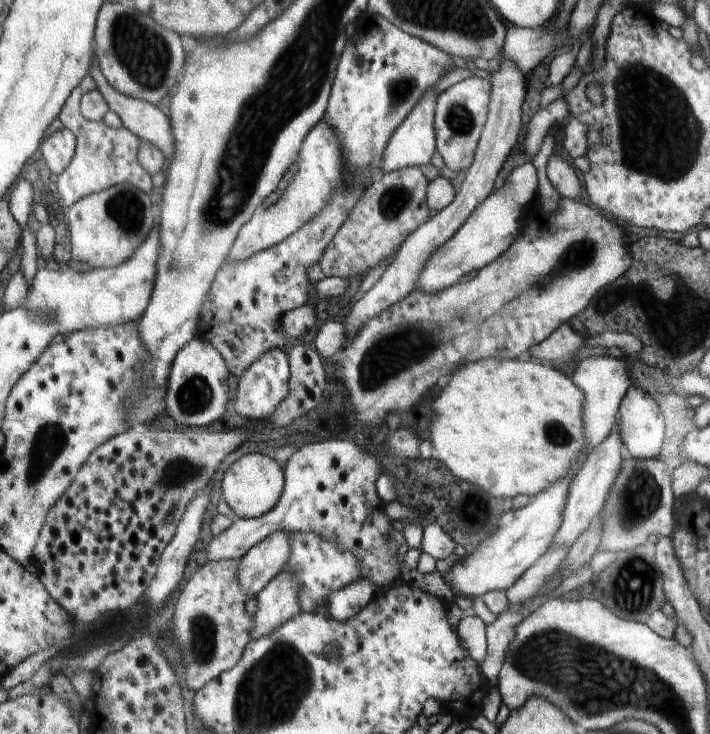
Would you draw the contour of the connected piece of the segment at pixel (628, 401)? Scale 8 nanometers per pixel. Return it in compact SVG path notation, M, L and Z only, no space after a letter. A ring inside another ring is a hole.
M631 386L619 407L618 424L625 452L635 460L651 460L659 457L665 440L665 419L651 391L644 392Z

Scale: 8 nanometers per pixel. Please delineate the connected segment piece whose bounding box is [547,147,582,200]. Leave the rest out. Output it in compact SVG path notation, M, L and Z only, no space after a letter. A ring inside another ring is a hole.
M557 147L549 158L547 174L552 186L562 198L574 200L582 194L582 186L574 170L561 155L558 155Z

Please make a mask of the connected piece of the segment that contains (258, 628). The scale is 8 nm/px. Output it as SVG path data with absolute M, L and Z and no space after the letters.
M286 571L280 572L259 595L252 638L260 639L278 631L299 614L299 583Z

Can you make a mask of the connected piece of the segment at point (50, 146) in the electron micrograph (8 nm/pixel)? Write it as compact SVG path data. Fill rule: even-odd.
M64 127L43 142L42 153L48 167L56 175L62 175L75 160L79 148L79 138Z

